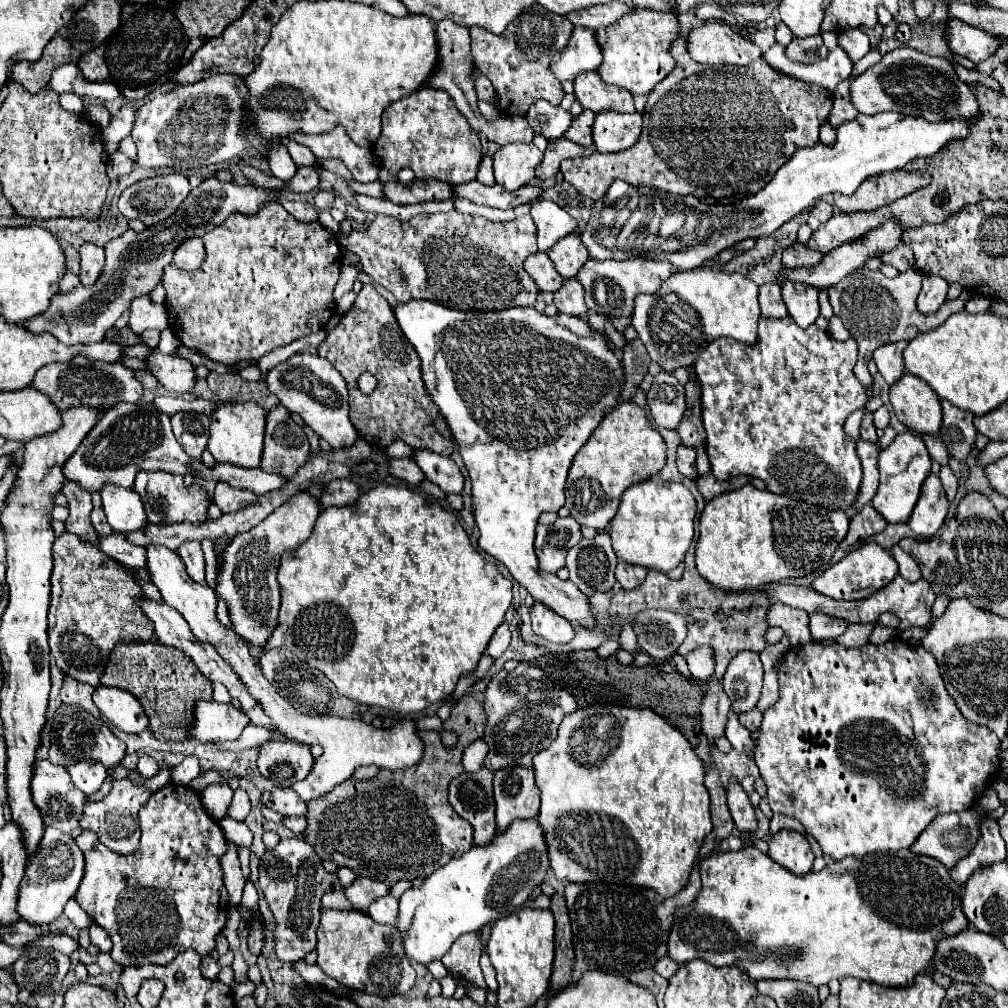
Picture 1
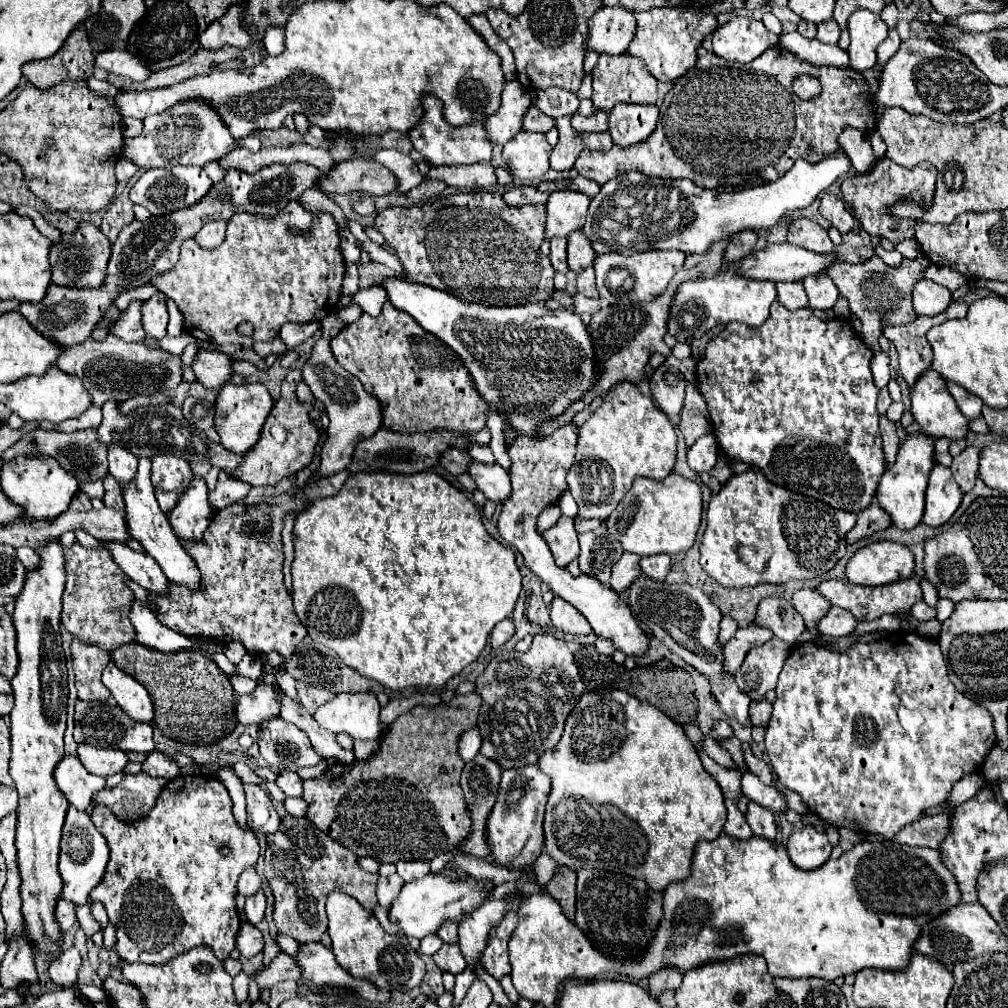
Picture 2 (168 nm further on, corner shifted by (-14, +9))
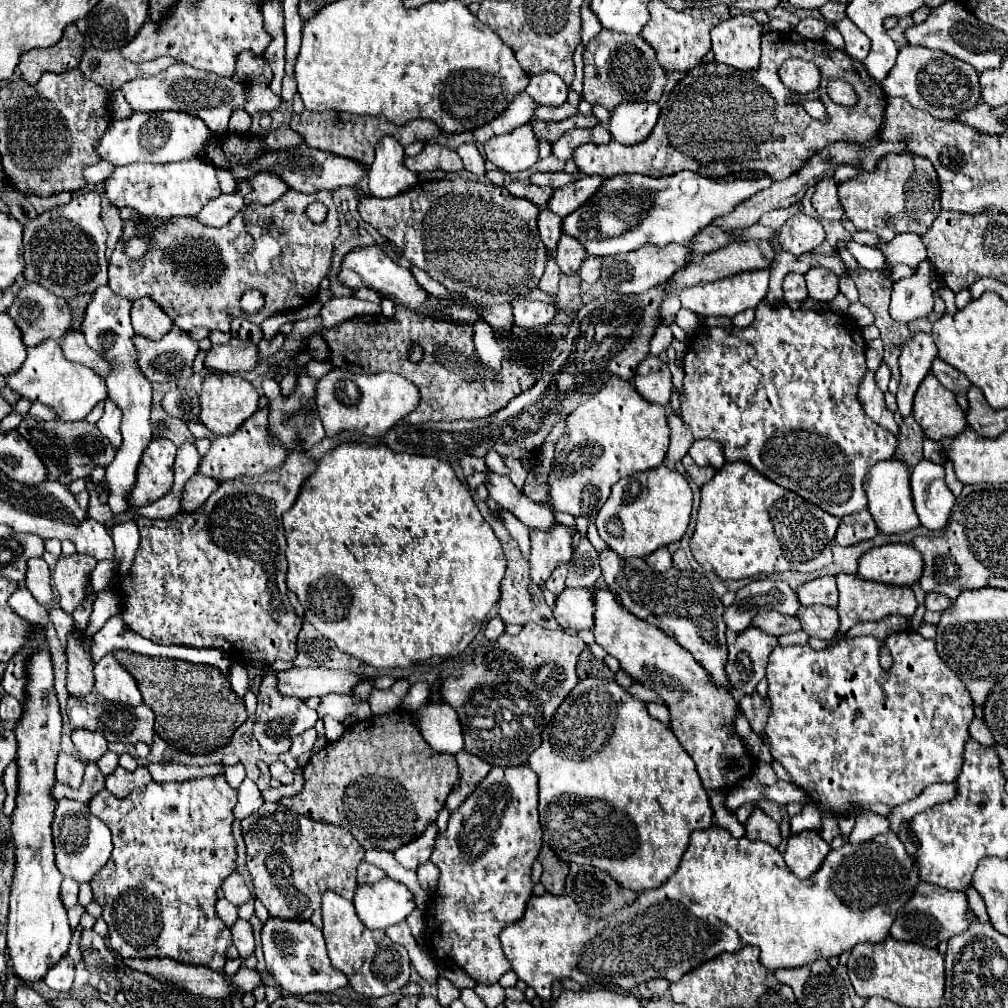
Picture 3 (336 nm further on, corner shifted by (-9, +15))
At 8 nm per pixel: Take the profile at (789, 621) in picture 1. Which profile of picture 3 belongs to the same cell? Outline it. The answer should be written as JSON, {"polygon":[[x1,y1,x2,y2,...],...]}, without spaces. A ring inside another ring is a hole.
{"polygon":[[818,577,810,583,804,583,798,591,798,601,802,605,830,605,836,607,838,605,838,589,836,589,836,581,834,577]]}

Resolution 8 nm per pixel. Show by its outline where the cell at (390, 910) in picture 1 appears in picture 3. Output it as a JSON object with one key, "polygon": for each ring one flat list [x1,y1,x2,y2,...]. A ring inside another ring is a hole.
{"polygon":[[362,861,360,867,358,867,358,883,360,885,370,885,370,883,380,881,384,877,386,877,386,873,382,869,378,869,374,865,368,865,366,861]]}

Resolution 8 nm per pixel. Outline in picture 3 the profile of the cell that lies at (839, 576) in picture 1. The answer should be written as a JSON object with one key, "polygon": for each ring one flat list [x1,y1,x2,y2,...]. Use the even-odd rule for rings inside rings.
{"polygon":[[888,543,858,559,858,575,888,585,912,585,922,575,922,555,904,543]]}

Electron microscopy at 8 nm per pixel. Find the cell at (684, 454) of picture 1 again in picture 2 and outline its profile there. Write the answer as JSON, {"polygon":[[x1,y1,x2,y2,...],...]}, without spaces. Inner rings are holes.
{"polygon":[[705,435,701,437,689,451,687,451,687,459,689,459,689,467,695,473,703,473,703,471,711,471,717,463,717,441,713,435]]}

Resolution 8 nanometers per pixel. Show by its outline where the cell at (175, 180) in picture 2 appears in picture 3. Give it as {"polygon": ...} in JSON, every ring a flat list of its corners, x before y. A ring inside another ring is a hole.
{"polygon":[[204,159,196,161,178,161,178,163,164,163,164,165,150,165,150,163,134,163,118,167,106,179,106,195,118,207,132,207,146,217,160,217,172,219,190,215,194,217,210,199,220,195,220,187,216,181,214,165]]}

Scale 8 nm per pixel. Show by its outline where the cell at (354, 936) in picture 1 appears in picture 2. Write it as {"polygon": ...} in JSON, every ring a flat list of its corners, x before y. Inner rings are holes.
{"polygon":[[331,891,327,895,327,917,329,917,329,937,331,937,331,949,337,959,337,963,349,971,353,977,367,979,379,989,387,991,409,991,413,987,419,987,419,983,425,977,425,963,419,959,419,955,411,949,407,939,403,937,391,937,375,919,371,911,365,911,359,907,355,899,341,891]]}

